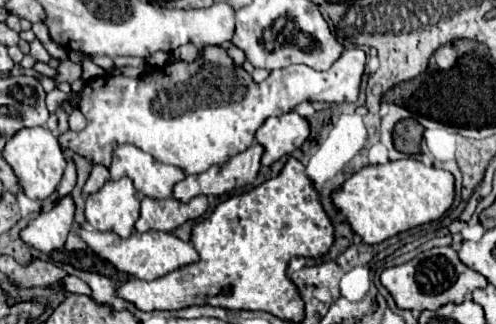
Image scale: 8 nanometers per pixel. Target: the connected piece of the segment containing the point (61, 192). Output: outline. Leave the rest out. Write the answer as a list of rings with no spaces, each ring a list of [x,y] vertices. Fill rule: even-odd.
[[[67,160],[67,162],[69,162],[69,164],[67,164],[67,168],[65,168],[65,176],[63,176],[63,180],[61,180],[61,184],[59,184],[57,192],[55,192],[57,200],[69,196],[69,192],[71,192],[73,186],[75,186],[75,166],[73,166],[71,160]]]

